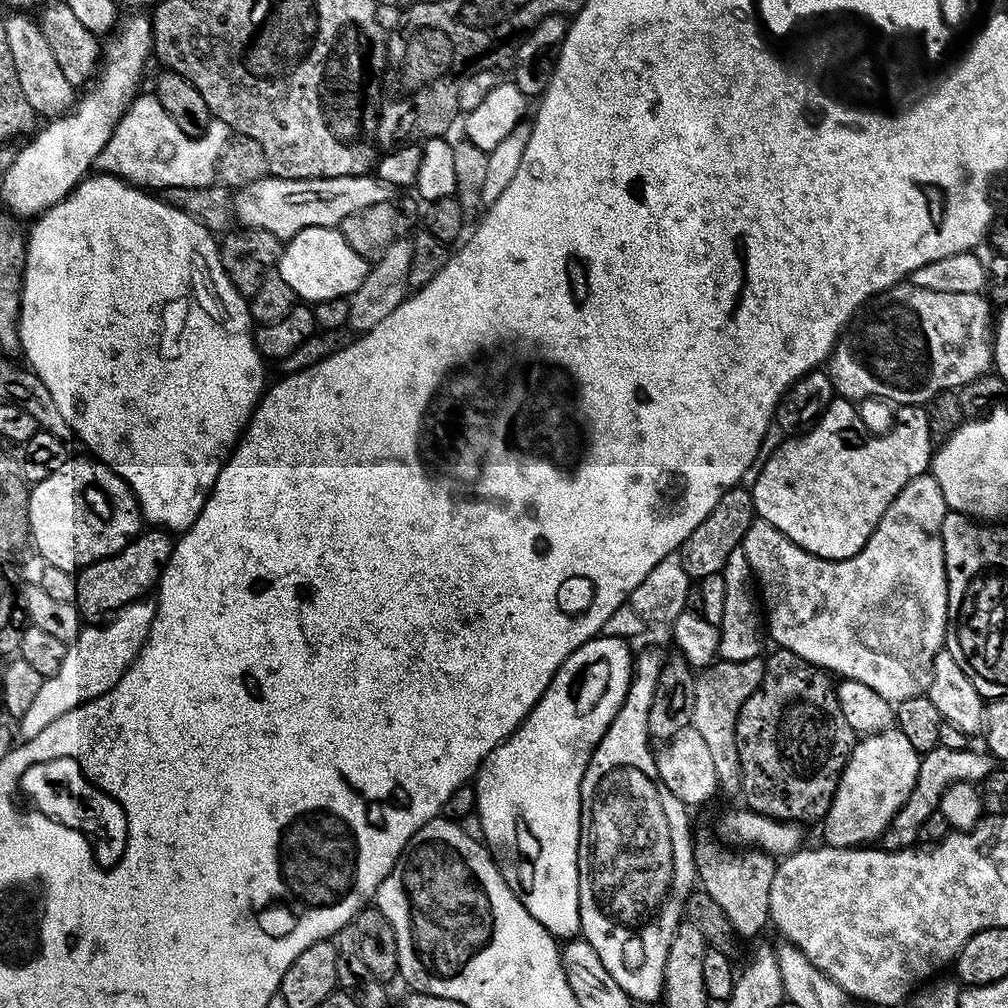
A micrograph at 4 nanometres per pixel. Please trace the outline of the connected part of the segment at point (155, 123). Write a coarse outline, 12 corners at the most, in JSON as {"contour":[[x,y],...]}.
{"contour":[[154,94],[137,95],[95,167],[145,190],[217,179]]}

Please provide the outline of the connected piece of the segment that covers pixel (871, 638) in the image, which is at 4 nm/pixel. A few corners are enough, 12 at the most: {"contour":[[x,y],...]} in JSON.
{"contour":[[931,474],[858,554],[754,519],[773,645],[891,702],[925,695],[948,625]]}

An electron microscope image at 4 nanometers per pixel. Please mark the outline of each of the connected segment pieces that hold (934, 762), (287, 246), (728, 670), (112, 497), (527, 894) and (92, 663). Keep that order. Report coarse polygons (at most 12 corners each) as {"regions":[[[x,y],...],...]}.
{"regions":[[[939,747],[921,755],[914,790],[882,837],[884,851],[917,843],[918,826],[950,784],[983,782],[993,757]],[[339,230],[283,245],[278,274],[301,301],[351,296],[369,261]],[[717,659],[694,680],[691,727],[719,787],[740,792],[738,714],[765,661]],[[73,455],[28,493],[30,544],[71,573],[142,532],[131,486]],[[629,641],[562,662],[474,777],[483,843],[533,918],[580,930],[586,766]],[[155,603],[81,627],[19,739],[114,687],[148,637]]]}

